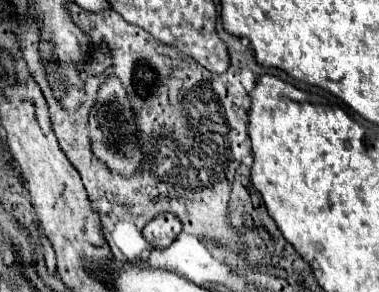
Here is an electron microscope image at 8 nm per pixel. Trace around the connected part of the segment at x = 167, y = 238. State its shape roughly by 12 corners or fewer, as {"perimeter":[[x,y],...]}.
{"perimeter":[[172,214],[148,222],[142,236],[152,248],[166,250],[182,224]]}

